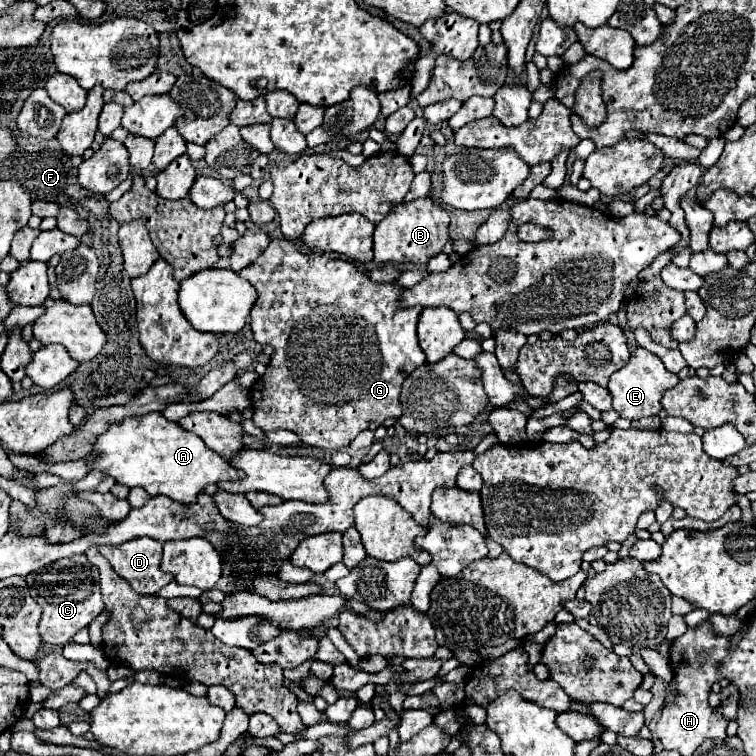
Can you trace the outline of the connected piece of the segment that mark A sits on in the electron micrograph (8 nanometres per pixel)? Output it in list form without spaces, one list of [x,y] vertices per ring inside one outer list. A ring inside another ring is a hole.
[[[150,412],[138,418],[124,418],[118,424],[112,424],[102,438],[96,440],[94,458],[90,468],[98,468],[108,476],[114,476],[116,482],[130,488],[142,486],[150,496],[168,496],[176,502],[192,504],[198,500],[198,494],[208,484],[218,484],[222,480],[242,480],[242,470],[230,466],[226,458],[210,450],[202,438],[182,430],[178,422],[166,420],[160,412]]]

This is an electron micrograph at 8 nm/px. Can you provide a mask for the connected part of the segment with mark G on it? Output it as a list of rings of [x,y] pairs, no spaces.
[[[274,238],[270,242],[270,246],[258,256],[256,262],[252,262],[250,266],[242,268],[238,272],[244,280],[248,280],[256,292],[258,292],[258,300],[254,302],[252,310],[250,310],[250,326],[254,332],[254,340],[260,344],[270,344],[274,348],[274,354],[270,358],[270,364],[266,366],[264,376],[260,376],[254,386],[250,388],[250,404],[254,410],[252,422],[264,430],[290,430],[296,432],[302,440],[302,444],[306,446],[318,446],[318,448],[346,448],[350,444],[350,440],[356,438],[358,432],[366,430],[370,422],[378,422],[382,424],[386,418],[400,418],[402,414],[402,406],[400,406],[400,390],[402,390],[402,382],[408,378],[410,372],[414,372],[418,366],[424,364],[424,352],[418,346],[418,338],[416,338],[416,322],[418,316],[422,312],[422,308],[412,306],[412,308],[402,308],[398,306],[398,298],[402,288],[396,284],[378,284],[372,282],[366,276],[366,270],[356,270],[356,266],[340,256],[334,254],[302,254],[300,250],[296,250],[294,242],[286,240],[286,238]]]

